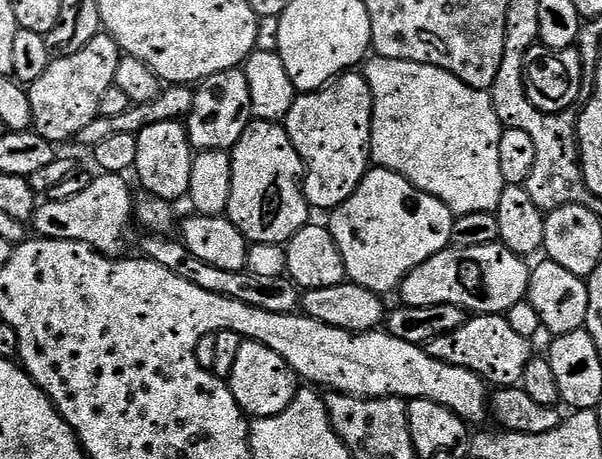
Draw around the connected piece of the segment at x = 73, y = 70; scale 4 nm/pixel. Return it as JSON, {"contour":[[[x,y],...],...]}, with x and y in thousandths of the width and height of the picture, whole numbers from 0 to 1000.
{"contour":[[[171,70],[159,74],[136,113],[123,122],[90,126],[86,137],[45,190],[50,209],[53,281],[75,305],[101,314],[111,301],[125,303],[150,270],[166,255],[169,209],[191,181],[203,111],[194,92]]]}

